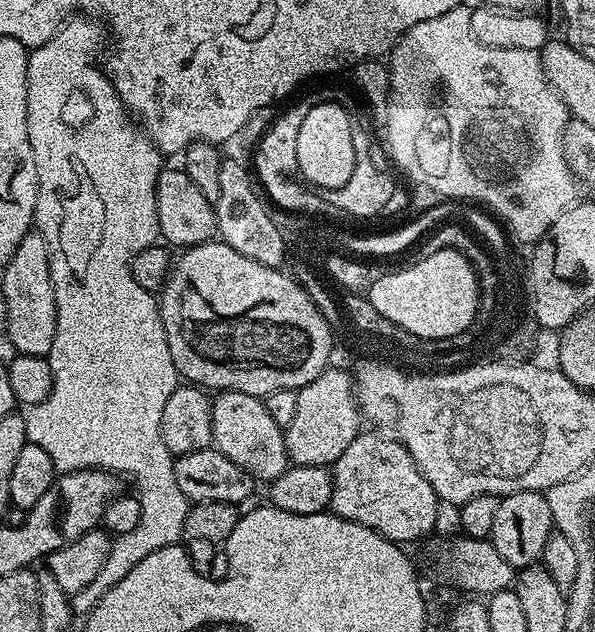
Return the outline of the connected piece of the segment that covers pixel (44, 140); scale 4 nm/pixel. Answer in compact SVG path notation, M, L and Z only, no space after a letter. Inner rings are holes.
M71 19L59 31L58 35L52 37L47 44L42 44L33 49L26 58L28 142L32 142L32 158L36 162L36 182L38 183L33 227L44 238L44 242L50 251L50 277L52 278L52 290L56 298L56 326L58 329L56 330L56 338L52 338L52 350L48 357L52 366L54 389L52 394L48 394L48 398L44 398L44 402L29 405L25 418L27 441L33 442L36 446L40 446L40 450L46 451L48 458L52 458L55 473L75 472L85 468L102 468L105 472L115 473L119 477L127 478L126 476L131 476L134 479L135 489L133 488L133 491L136 493L142 507L142 517L136 526L136 530L132 530L126 536L117 537L113 541L107 561L104 562L103 568L97 572L96 578L93 578L88 586L84 586L80 591L73 593L72 607L75 613L88 614L100 602L102 595L108 590L112 590L112 586L116 586L116 582L120 582L120 578L125 578L143 558L148 558L148 554L181 541L184 522L188 518L192 504L191 501L187 500L184 490L180 490L180 486L176 486L175 457L171 456L164 446L160 434L160 418L164 414L164 402L168 402L172 390L179 387L180 377L176 366L172 362L172 354L168 350L168 338L164 334L164 322L162 321L162 315L158 312L158 300L155 293L144 290L138 285L136 278L132 278L132 270L130 269L132 258L136 258L136 254L140 254L140 250L150 248L160 236L158 215L156 214L156 182L164 167L164 161L162 161L164 156L154 147L154 143L150 141L149 136L128 115L126 107L122 105L121 98L118 97L116 90L110 85L110 77L106 75L105 71L101 67L93 68L92 65L86 64L86 24L82 20L73 20Z

